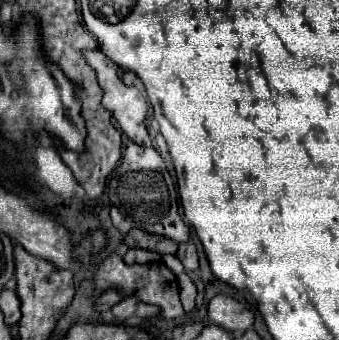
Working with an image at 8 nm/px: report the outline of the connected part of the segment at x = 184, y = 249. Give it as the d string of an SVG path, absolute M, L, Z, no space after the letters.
M189 240L185 244L181 244L177 248L177 254L175 254L181 264L185 266L185 270L197 270L199 268L199 260L197 260L197 252L195 252L195 244Z

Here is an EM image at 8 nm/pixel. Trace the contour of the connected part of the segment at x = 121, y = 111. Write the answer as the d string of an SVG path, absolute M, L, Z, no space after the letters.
M99 48L85 52L85 60L87 60L87 64L89 64L89 66L95 70L95 74L97 74L97 82L99 82L99 86L101 86L101 90L103 90L103 98L101 98L103 108L107 108L107 110L111 112L111 116L119 122L121 130L123 130L131 140L135 140L137 144L145 144L145 142L147 142L147 128L145 128L147 102L145 102L145 98L141 96L141 92L139 92L135 86L129 88L129 86L125 86L125 84L121 82L121 78L117 76L117 66L115 66Z

